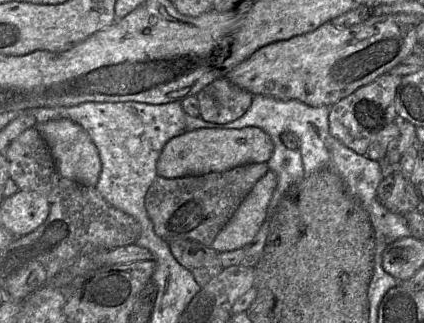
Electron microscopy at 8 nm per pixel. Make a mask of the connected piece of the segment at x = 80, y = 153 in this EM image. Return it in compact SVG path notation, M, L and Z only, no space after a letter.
M70 119L50 120L36 124L36 128L47 142L59 173L85 186L96 187L101 173L99 152L87 131Z

